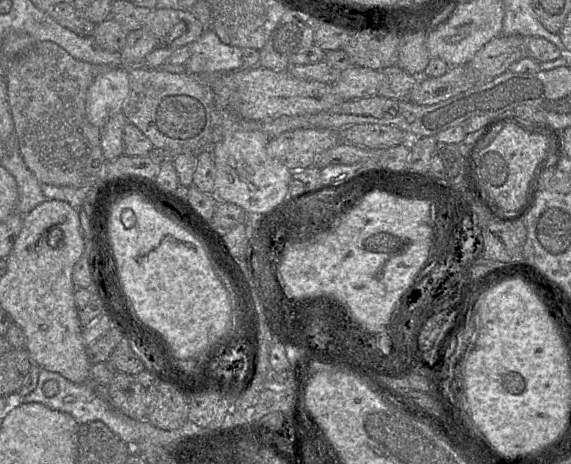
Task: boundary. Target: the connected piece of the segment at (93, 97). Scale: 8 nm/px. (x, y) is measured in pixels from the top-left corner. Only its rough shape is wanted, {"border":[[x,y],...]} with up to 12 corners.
{"border":[[111,67],[91,84],[88,121],[102,129],[122,112],[129,71]]}

